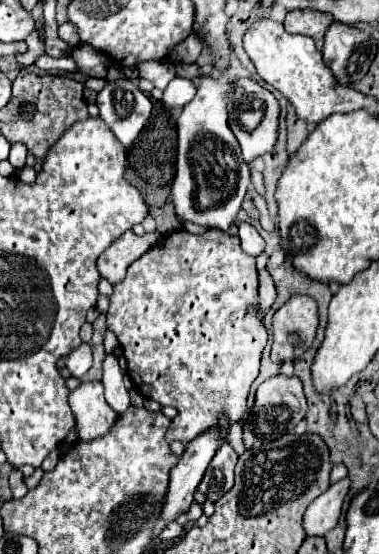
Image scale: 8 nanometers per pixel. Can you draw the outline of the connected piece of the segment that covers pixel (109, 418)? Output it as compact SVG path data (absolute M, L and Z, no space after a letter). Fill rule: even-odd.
M101 380L81 382L79 388L69 394L69 404L77 420L79 440L87 442L103 436L117 420L115 410L105 402Z

